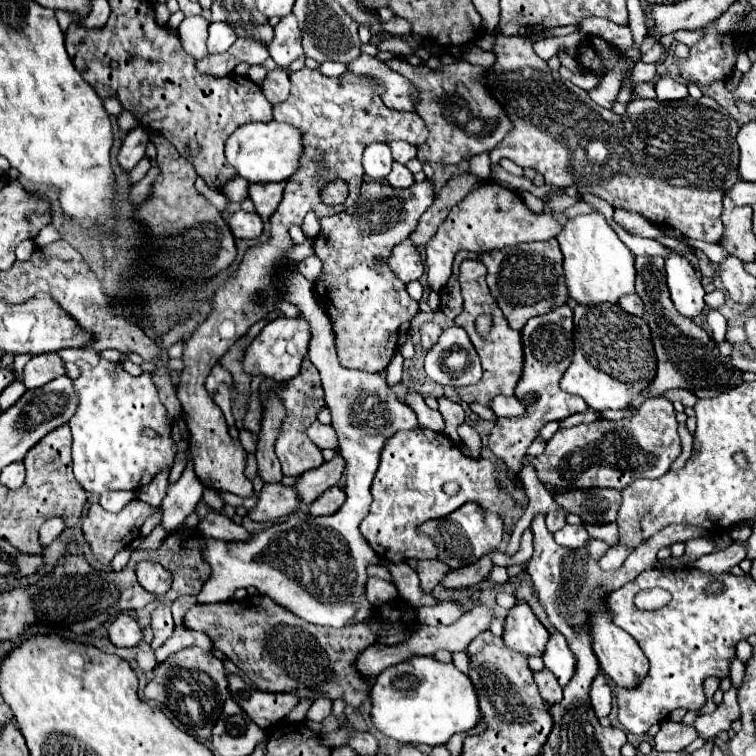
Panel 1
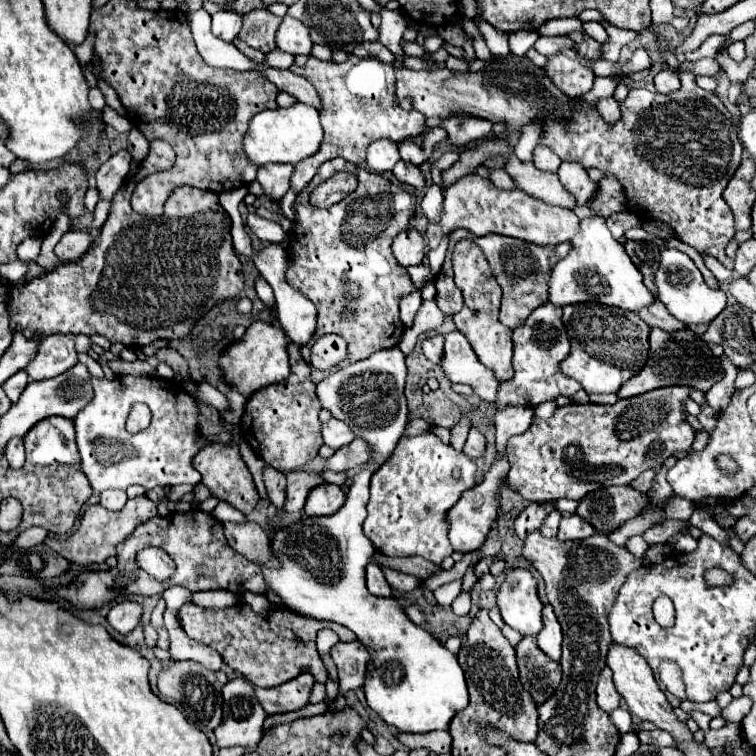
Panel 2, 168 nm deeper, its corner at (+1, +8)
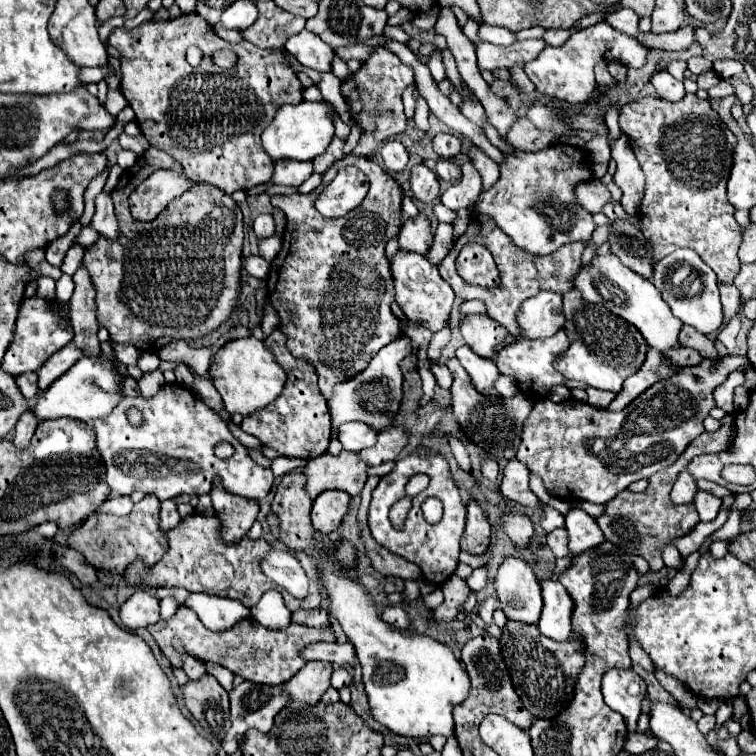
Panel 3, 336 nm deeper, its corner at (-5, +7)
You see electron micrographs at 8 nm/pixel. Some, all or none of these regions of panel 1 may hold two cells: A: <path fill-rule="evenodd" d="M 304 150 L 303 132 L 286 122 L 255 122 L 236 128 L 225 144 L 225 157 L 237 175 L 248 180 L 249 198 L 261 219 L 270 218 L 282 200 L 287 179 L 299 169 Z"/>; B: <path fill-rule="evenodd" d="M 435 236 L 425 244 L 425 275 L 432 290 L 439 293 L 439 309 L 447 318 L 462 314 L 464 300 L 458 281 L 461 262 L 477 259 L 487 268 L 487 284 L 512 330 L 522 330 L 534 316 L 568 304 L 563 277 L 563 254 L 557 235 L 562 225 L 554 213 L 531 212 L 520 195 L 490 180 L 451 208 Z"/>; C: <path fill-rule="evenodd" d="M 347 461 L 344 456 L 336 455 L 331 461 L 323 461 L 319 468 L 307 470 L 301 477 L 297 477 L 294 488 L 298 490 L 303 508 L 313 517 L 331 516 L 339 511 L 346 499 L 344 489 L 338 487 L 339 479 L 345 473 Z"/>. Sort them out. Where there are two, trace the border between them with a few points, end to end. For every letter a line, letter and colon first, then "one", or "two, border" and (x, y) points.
A: two, border (285, 181), (267, 181), (250, 184)
B: two, border (555, 238), (480, 252), (461, 250), (452, 260), (448, 279), (437, 291)
C: two, border (336, 486), (333, 485), (325, 489), (306, 509)

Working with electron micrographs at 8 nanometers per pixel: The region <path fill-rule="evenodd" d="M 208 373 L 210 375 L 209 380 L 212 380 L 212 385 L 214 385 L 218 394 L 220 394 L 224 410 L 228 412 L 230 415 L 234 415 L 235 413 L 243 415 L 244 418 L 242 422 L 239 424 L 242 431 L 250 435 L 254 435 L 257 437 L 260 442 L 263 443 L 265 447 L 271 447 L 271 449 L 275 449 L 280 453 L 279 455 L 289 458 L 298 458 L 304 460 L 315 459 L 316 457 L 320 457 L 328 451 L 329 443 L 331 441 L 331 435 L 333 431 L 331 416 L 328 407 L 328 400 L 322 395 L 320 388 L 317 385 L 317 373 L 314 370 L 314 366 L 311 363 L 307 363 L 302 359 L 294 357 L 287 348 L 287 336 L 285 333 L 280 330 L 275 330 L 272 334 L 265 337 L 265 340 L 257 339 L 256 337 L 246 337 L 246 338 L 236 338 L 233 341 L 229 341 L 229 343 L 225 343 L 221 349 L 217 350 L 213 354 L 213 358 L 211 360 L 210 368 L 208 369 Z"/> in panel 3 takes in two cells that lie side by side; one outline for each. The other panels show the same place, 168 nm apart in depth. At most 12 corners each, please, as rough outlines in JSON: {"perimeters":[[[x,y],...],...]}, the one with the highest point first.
{"perimeters":[[[265,337],[286,381],[242,431],[289,458],[315,459],[333,431],[311,363]],[[264,340],[225,343],[209,380],[224,410],[244,417],[286,381]]]}

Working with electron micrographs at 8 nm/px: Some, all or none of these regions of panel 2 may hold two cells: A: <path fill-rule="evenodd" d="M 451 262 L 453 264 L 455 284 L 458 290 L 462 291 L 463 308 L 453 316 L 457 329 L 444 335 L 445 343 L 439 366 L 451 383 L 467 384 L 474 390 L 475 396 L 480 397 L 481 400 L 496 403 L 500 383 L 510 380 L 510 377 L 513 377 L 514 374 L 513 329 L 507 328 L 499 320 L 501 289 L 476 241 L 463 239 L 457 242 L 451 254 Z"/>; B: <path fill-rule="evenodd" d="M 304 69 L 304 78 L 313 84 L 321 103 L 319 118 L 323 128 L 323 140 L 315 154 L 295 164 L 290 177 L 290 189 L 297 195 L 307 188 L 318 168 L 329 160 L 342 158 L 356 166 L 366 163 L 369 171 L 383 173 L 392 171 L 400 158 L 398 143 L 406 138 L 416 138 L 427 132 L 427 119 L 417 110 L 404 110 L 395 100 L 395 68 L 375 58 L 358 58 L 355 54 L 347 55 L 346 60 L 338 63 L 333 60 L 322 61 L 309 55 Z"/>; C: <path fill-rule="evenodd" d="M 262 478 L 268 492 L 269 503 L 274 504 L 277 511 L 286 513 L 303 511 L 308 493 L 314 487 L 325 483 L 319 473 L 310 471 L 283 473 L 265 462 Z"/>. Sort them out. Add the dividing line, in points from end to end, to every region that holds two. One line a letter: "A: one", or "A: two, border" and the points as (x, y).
A: two, border (457, 330), (463, 333), (477, 358), (501, 382)
B: two, border (396, 143), (385, 137), (374, 139), (366, 148), (365, 161)
C: two, border (285, 473), (286, 485), (282, 505), (283, 510)

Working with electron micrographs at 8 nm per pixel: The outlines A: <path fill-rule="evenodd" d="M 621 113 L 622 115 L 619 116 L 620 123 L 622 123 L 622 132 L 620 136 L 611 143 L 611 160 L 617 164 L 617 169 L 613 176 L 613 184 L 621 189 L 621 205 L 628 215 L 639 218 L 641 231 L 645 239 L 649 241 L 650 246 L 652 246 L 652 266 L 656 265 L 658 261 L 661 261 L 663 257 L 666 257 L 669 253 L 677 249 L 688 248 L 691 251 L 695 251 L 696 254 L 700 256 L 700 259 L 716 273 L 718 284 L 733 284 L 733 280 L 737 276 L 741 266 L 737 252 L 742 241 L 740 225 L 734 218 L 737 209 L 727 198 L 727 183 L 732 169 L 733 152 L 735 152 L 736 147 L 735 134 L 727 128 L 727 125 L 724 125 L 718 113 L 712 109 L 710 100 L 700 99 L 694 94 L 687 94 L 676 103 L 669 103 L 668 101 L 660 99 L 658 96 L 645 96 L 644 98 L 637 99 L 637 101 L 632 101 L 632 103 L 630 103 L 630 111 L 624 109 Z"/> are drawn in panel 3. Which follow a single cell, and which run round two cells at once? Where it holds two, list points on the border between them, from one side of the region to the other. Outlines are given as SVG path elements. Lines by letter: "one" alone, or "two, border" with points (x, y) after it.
A: two, border (622, 132), (628, 137), (628, 145), (644, 175), (644, 192), (640, 198), (639, 217)

